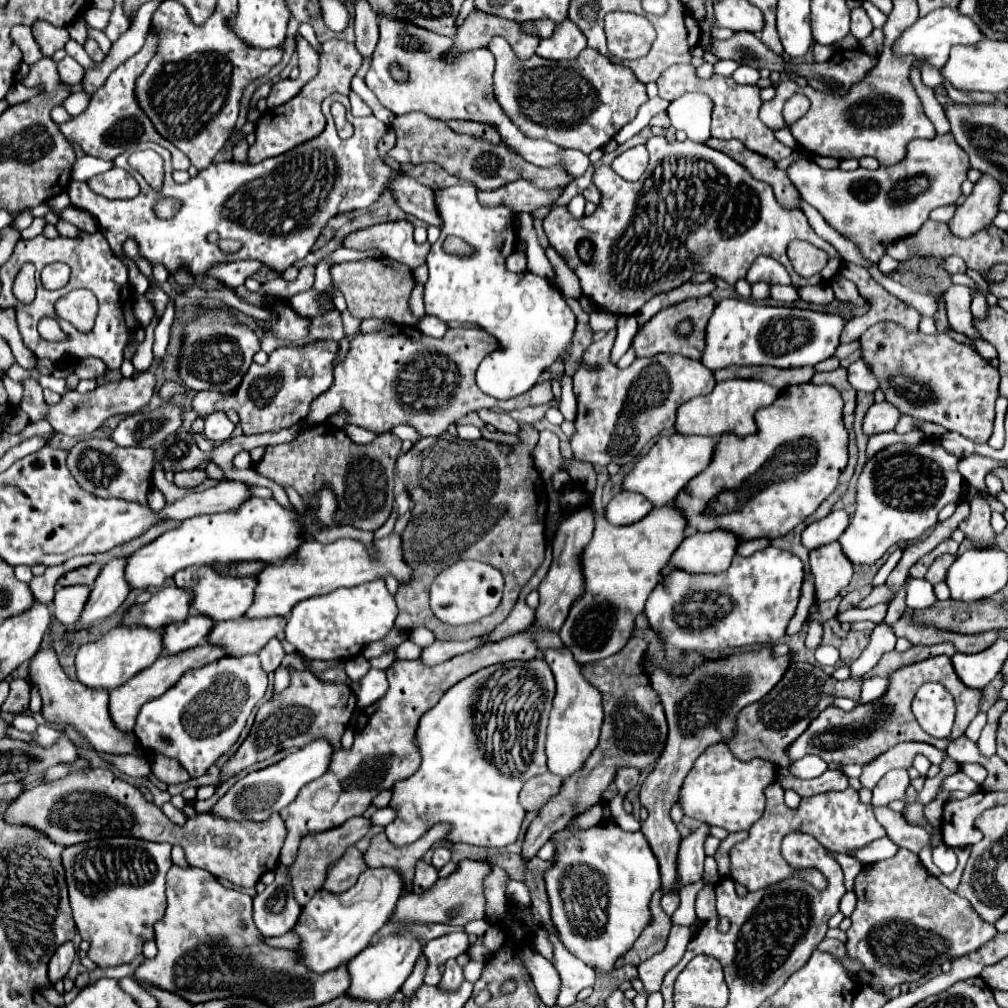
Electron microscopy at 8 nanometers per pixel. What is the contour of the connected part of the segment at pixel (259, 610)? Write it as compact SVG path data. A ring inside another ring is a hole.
M389 533L383 539L373 539L373 547L377 555L373 557L369 549L355 539L341 537L335 543L323 545L319 541L307 541L301 547L301 561L289 561L289 565L267 565L259 575L255 601L249 607L247 617L273 617L273 615L289 615L291 609L309 597L331 593L339 587L355 587L367 581L395 577L399 583L409 583L413 569L407 565L401 551L401 535Z

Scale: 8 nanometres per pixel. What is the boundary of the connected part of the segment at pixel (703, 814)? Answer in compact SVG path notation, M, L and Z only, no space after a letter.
M725 743L711 745L695 761L687 773L679 797L675 803L681 805L683 815L697 819L707 825L717 825L727 831L747 831L765 811L765 787L777 781L777 765L765 759L741 761L733 757Z

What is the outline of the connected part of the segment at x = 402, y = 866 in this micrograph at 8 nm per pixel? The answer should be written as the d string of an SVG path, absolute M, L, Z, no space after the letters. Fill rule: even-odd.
M437 823L425 833L425 837L421 837L413 845L405 845L405 847L395 847L385 837L385 833L379 833L371 841L371 847L365 853L365 863L369 867L395 867L403 873L405 881L411 883L415 863L429 851L429 847L433 843L443 841L443 837L447 837L449 829L451 829L449 823Z

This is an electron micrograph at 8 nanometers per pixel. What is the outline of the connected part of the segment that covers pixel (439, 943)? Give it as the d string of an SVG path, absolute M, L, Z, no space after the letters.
M463 931L427 941L427 945L425 945L425 959L427 959L425 983L437 985L441 981L439 967L445 965L447 959L455 959L461 953L465 953L467 949L469 949L469 941L467 941L467 935Z

